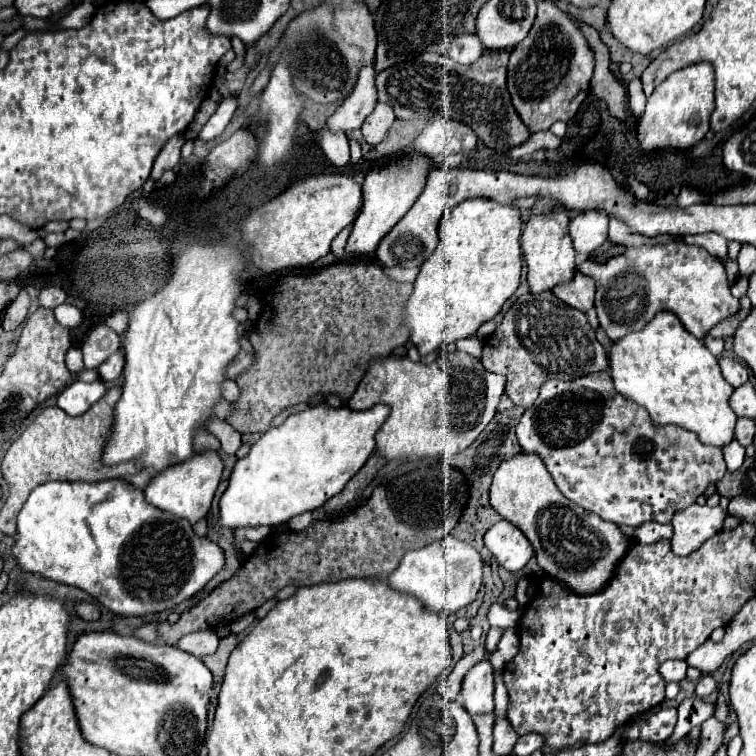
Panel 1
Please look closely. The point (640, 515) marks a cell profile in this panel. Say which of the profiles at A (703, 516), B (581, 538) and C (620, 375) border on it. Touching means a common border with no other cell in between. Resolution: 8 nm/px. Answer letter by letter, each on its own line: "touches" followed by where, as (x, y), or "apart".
A: touches (681, 510)
B: touches (565, 495)
C: touches (658, 423)

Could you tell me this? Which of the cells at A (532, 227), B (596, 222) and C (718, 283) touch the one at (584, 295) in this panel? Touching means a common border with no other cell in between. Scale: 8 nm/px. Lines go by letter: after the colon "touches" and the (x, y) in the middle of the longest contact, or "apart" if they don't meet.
A: touches (565, 283)
B: apart
C: touches (594, 284)

